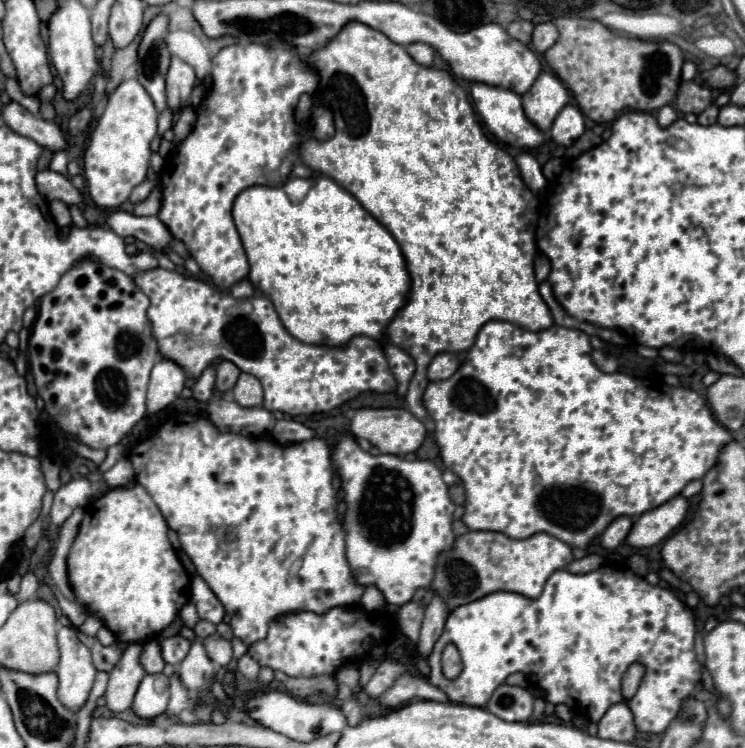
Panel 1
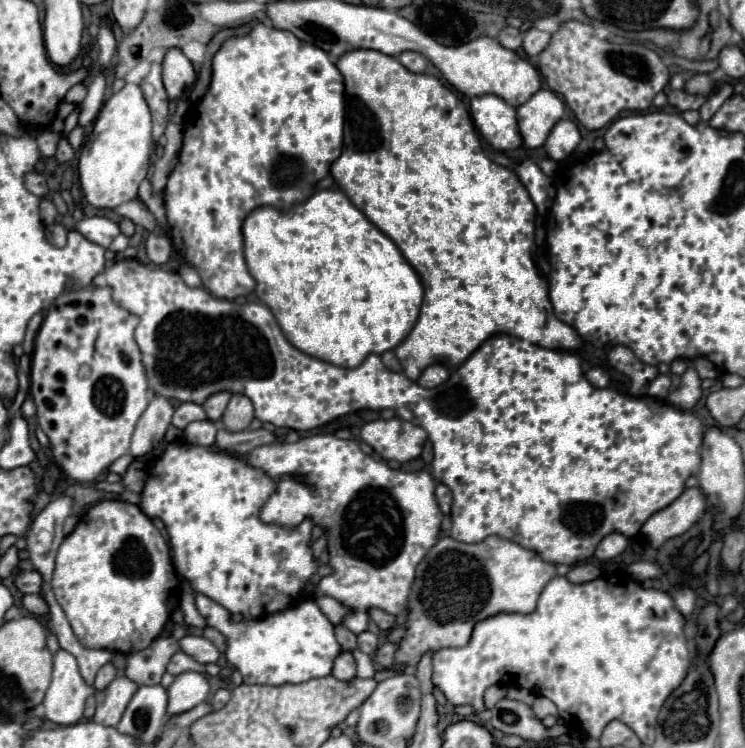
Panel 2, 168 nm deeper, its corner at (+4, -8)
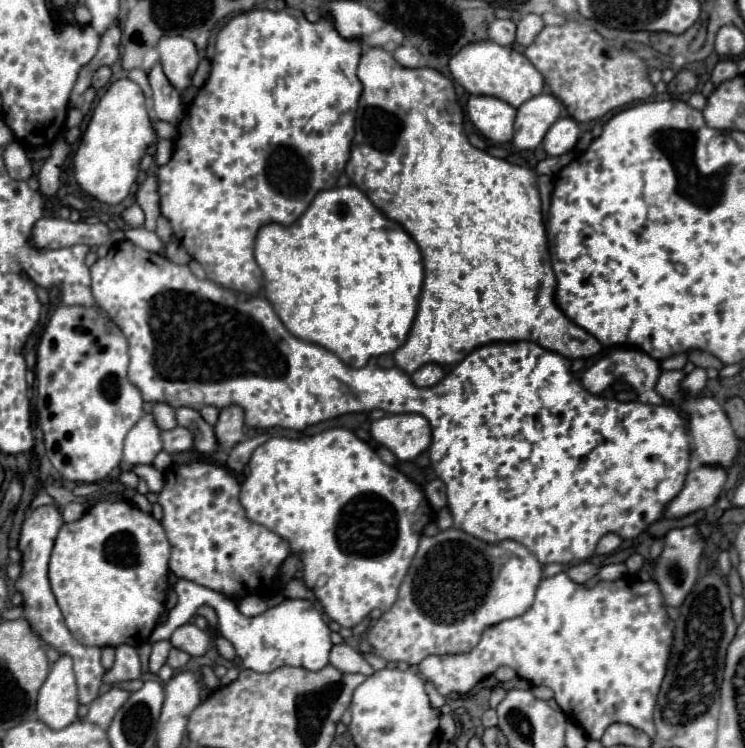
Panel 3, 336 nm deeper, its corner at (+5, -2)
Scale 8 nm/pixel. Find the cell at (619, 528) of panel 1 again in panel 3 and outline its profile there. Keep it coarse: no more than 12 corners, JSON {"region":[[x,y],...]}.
{"region":[[605,534],[597,554],[611,554],[621,546],[617,534]]}

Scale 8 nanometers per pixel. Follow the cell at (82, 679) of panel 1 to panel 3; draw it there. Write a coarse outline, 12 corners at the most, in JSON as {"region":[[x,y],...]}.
{"region":[[63,654],[39,690],[37,716],[53,730],[77,720],[73,660]]}

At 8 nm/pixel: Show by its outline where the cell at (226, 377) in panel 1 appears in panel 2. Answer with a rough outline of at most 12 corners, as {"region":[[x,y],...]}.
{"region":[[216,392],[204,402],[206,418],[218,422],[230,392]]}

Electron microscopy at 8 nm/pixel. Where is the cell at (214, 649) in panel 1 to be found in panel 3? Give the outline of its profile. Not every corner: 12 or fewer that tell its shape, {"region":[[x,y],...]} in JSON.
{"region":[[195,624],[179,626],[169,640],[189,656],[203,656],[209,634]]}

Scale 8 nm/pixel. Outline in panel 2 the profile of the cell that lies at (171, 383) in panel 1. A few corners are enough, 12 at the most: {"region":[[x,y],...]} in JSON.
{"region":[[152,396],[132,434],[130,454],[150,454],[164,440],[174,408]]}

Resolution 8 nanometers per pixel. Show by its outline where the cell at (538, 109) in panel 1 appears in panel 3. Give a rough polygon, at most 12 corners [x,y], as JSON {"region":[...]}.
{"region":[[553,94],[523,102],[513,146],[533,150],[561,114]]}

